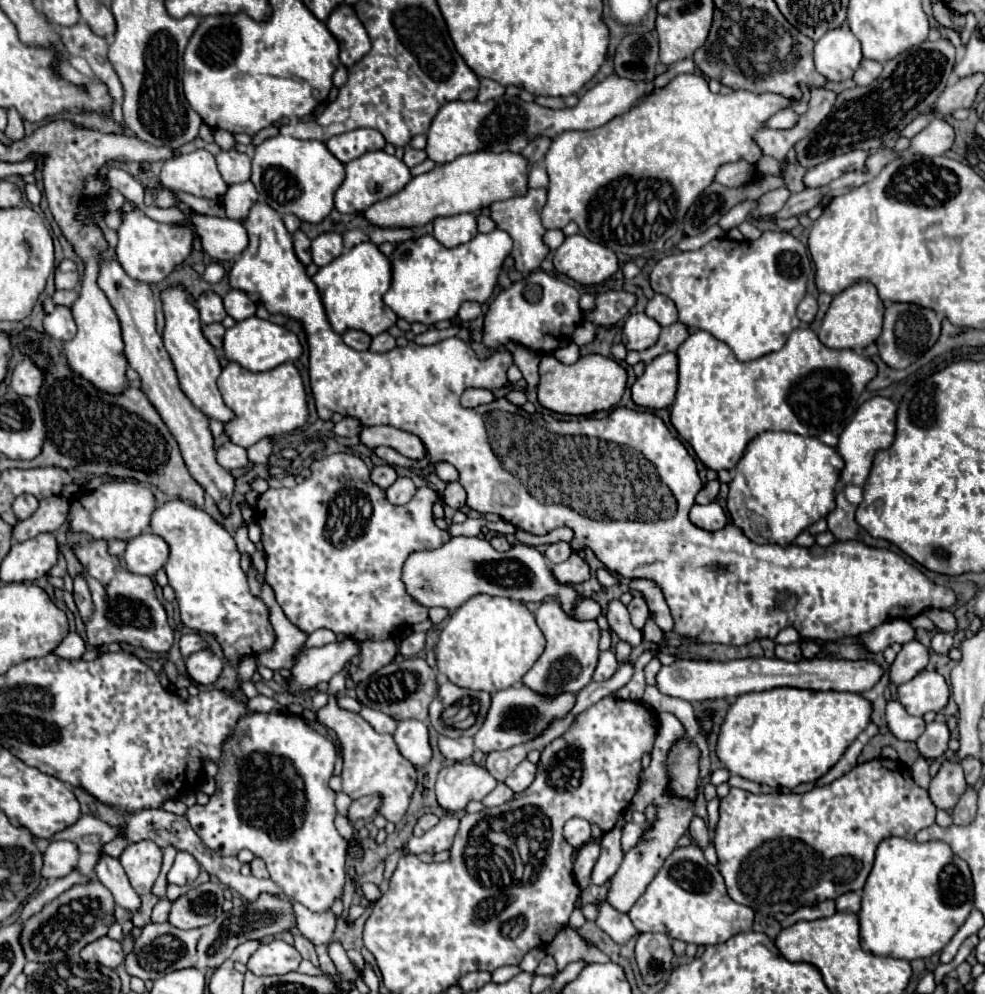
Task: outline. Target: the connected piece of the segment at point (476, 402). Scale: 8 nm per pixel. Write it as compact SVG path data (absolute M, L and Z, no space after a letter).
M467 388L461 396L461 404L465 408L477 408L481 404L489 404L493 402L495 396L491 390L483 390L483 388Z

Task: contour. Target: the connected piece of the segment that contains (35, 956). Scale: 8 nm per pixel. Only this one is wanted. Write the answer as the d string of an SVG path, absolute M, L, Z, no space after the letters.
M91 878L87 884L71 886L55 900L51 900L41 912L25 920L19 942L23 946L27 960L53 962L65 958L67 954L77 954L85 944L105 936L113 922L115 922L113 894L97 878Z

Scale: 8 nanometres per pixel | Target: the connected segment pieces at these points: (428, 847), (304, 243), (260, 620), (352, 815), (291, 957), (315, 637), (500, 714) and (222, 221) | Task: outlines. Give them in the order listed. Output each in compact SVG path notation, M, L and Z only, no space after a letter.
M447 812L425 834L411 836L407 846L409 846L411 854L421 854L421 852L435 854L435 852L441 852L441 850L449 850L451 844L453 844L453 836L457 834L457 828L459 828L459 816Z
M297 230L293 234L293 250L301 264L305 264L305 266L311 264L311 240L301 230Z
M183 500L159 506L151 516L151 528L171 548L165 570L179 602L181 622L191 630L213 634L231 666L237 666L243 656L269 652L277 638L269 620L269 608L249 592L233 536L207 512Z
M371 794L371 796L359 798L349 808L349 820L351 822L357 822L357 820L373 818L379 808L381 808L381 796L379 794Z
M283 940L261 942L255 954L247 962L247 970L257 976L271 976L271 974L287 974L297 970L301 962L301 954Z
M321 628L321 630L315 630L311 636L309 636L309 640L307 640L307 644L305 644L305 648L313 648L313 646L325 646L325 644L329 644L329 642L335 642L337 638L335 638L335 634L331 632L331 630L327 630L327 628Z
M517 682L515 686L495 692L491 696L491 708L489 714L483 722L483 726L479 728L479 732L473 736L475 746L489 754L493 750L507 750L513 748L517 744L525 744L529 740L535 740L537 736L541 736L555 720L565 718L575 706L575 694L573 692L563 692L557 696L545 696L539 694L531 688L527 688L523 682Z
M193 216L197 236L201 236L203 250L215 260L237 260L247 248L249 238L241 222L213 216Z

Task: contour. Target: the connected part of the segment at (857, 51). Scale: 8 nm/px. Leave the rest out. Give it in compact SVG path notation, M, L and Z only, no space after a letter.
M847 26L829 30L815 42L815 66L827 80L847 80L861 62L861 44Z

